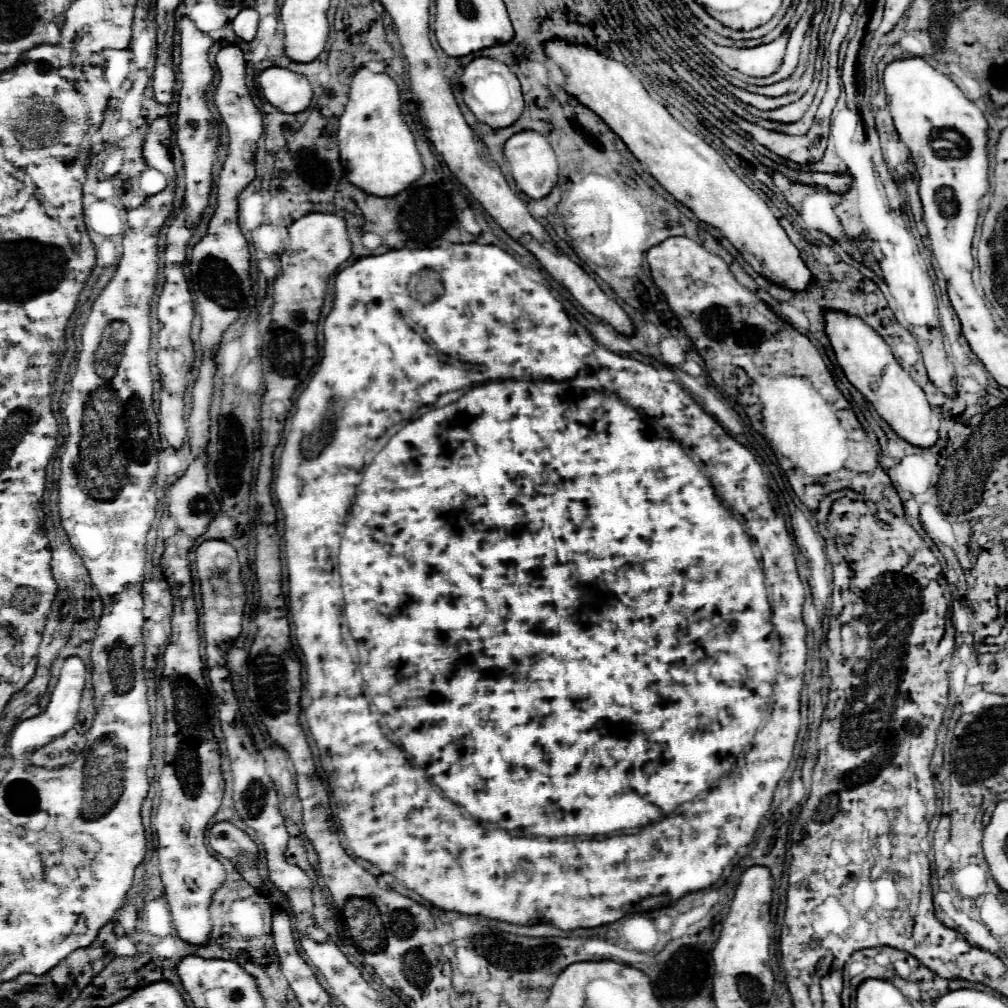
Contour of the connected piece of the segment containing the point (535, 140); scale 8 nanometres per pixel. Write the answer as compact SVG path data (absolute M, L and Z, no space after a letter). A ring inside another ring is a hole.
M520 131L504 143L504 155L510 161L510 171L516 187L532 199L546 197L558 181L558 163L550 143L536 131Z

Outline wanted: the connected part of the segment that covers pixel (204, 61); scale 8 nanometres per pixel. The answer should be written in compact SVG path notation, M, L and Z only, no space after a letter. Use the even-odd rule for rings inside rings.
M182 17L180 21L180 37L182 37L180 41L182 89L180 89L180 101L178 101L178 121L214 121L208 109L208 103L204 99L204 91L214 79L214 69L208 63L208 49L214 45L214 39L208 33L202 33L188 17Z

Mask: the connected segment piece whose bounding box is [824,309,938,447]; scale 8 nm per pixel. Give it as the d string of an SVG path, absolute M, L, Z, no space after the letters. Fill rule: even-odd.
M824 311L826 335L836 353L848 381L876 407L878 415L906 441L916 447L930 447L938 439L938 431L930 423L932 409L918 383L900 367L886 341L864 323L864 319L844 311Z

